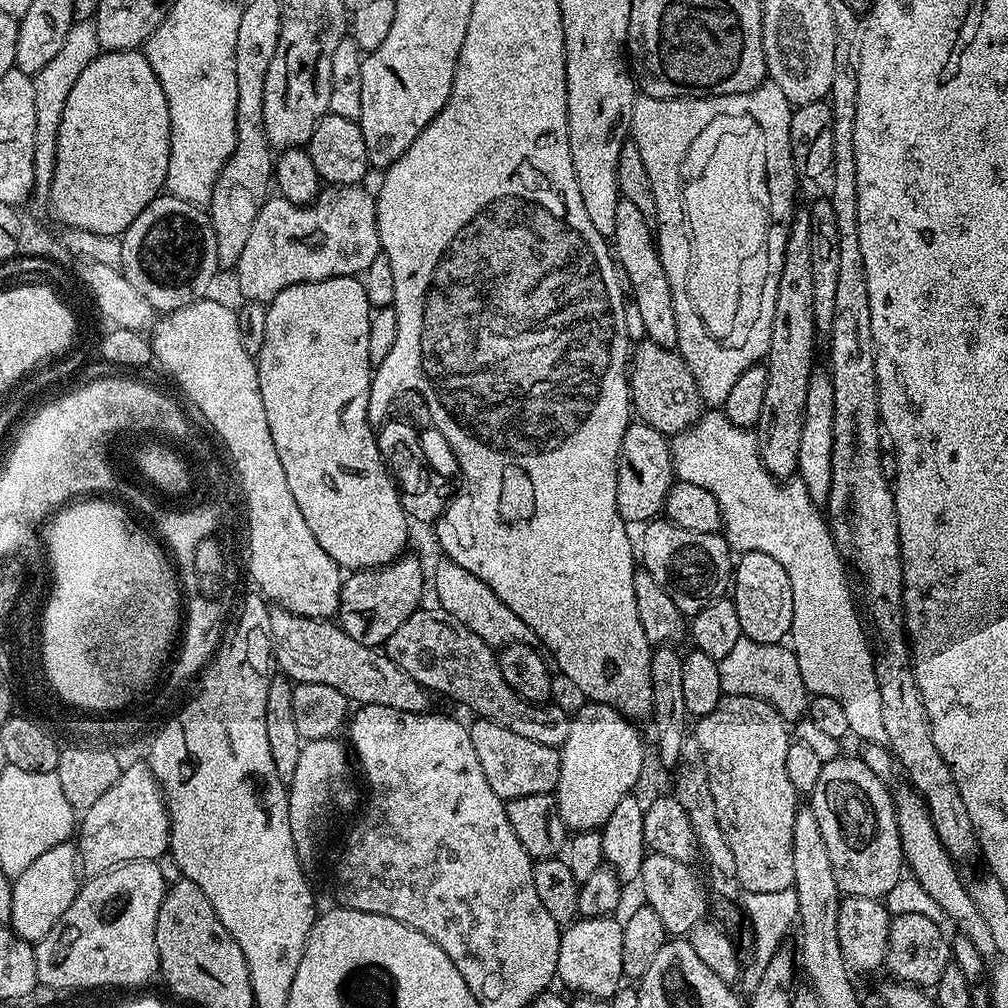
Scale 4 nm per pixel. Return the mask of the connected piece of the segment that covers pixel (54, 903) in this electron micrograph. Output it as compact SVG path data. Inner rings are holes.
M65 842L46 850L42 858L34 858L22 874L12 880L12 897L10 898L10 916L7 923L12 931L29 942L39 942L54 930L54 922L66 914L70 902L74 902L78 887L78 861L76 849Z

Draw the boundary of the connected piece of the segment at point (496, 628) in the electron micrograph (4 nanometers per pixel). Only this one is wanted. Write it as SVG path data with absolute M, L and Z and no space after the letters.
M440 558L436 564L436 596L440 599L437 600L439 607L496 650L506 644L532 644L536 640L534 630L530 630L530 626L526 626L526 622L522 622L522 618L518 618L518 614L514 614L514 610L510 610L494 590L490 590L490 586L486 586L486 582L468 570L462 570L462 566L450 559Z

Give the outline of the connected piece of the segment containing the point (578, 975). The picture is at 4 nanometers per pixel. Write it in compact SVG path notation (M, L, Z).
M585 916L573 920L560 934L556 980L564 983L572 994L601 998L615 995L625 979L622 970L623 929L623 923L612 916Z

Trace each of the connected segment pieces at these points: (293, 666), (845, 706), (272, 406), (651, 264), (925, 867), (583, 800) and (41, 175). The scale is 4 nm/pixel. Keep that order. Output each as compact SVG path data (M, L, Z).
M279 606L269 607L268 618L275 667L289 680L296 684L322 682L322 686L334 686L334 690L342 690L345 698L357 705L381 704L403 712L429 711L430 692L428 689L416 682L409 674L404 673L383 651L370 646L362 646L362 642L354 642L354 638L350 638L350 634L341 630L339 623L333 622L331 619L306 618Z
M722 410L705 411L700 419L695 424L689 426L685 432L678 432L675 436L671 437L670 447L672 450L672 470L675 479L677 481L685 480L694 486L702 486L702 490L708 490L718 502L722 535L727 540L729 549L736 554L742 552L770 554L770 558L774 558L777 562L781 563L782 570L786 570L787 576L790 577L790 590L794 590L794 618L792 619L792 630L790 633L790 647L797 656L798 668L801 670L802 682L805 683L807 691L812 696L825 696L826 698L834 698L834 702L839 702L842 706L842 711L846 713L848 731L853 737L856 735L859 737L859 741L870 744L884 744L886 741L886 726L882 726L882 694L878 690L878 682L876 681L874 652L871 647L868 649L868 640L864 637L864 628L860 625L860 616L856 613L856 606L852 602L852 594L848 590L848 576L844 573L846 560L841 556L840 549L836 546L836 539L832 537L832 529L828 527L825 517L818 509L818 505L810 498L806 486L799 478L788 478L781 482L777 477L770 475L760 460L760 451L756 445L755 431L739 428L734 422L730 422L726 418L726 414Z
M339 276L326 278L322 282L290 286L278 293L267 305L267 309L266 338L262 342L262 350L256 360L256 373L262 390L262 406L266 406L266 422L270 422L270 438L274 438L274 450L278 450L278 459L282 461L282 470L286 473L290 494L294 494L294 502L298 502L298 510L302 512L302 518L306 520L306 526L310 528L310 534L314 534L318 546L322 546L322 550L340 565L341 569L382 568L407 549L404 547L408 544L410 520L400 501L396 481L393 480L392 473L388 471L388 466L380 455L380 447L376 441L377 433L372 432L371 426L368 425L370 419L368 403L374 371L374 366L370 362L370 318L374 309L368 304L363 279L355 276Z
M623 198L618 202L618 210L614 213L614 234L610 237L610 248L630 289L631 303L632 300L636 303L636 312L644 327L643 335L658 346L675 349L678 322L672 301L672 280L660 261L660 249L656 247L653 225L642 216L637 206Z
M907 782L901 784L900 789L892 792L892 806L896 811L898 834L902 842L907 871L921 884L922 889L934 898L943 915L956 923L955 931L974 944L978 954L985 958L995 957L996 947L994 937L990 935L990 926L986 926L982 914L978 914L978 906L974 906L974 898L970 898L968 893L968 884L960 881L960 872L956 869L959 868L957 861L953 860L952 855L942 846L938 830L934 830L934 822L930 818L926 802L911 784Z
M586 702L575 709L569 722L569 736L558 748L560 769L554 789L554 808L558 820L572 832L590 832L603 828L614 814L614 806L640 780L644 768L644 740L635 723L605 704Z
M77 20L66 34L66 42L62 42L58 54L42 66L34 77L34 182L37 193L47 193L52 187L56 147L58 146L58 126L62 122L62 110L66 110L66 98L70 94L74 82L78 82L82 70L94 62L102 49L98 42L98 30L92 20Z

